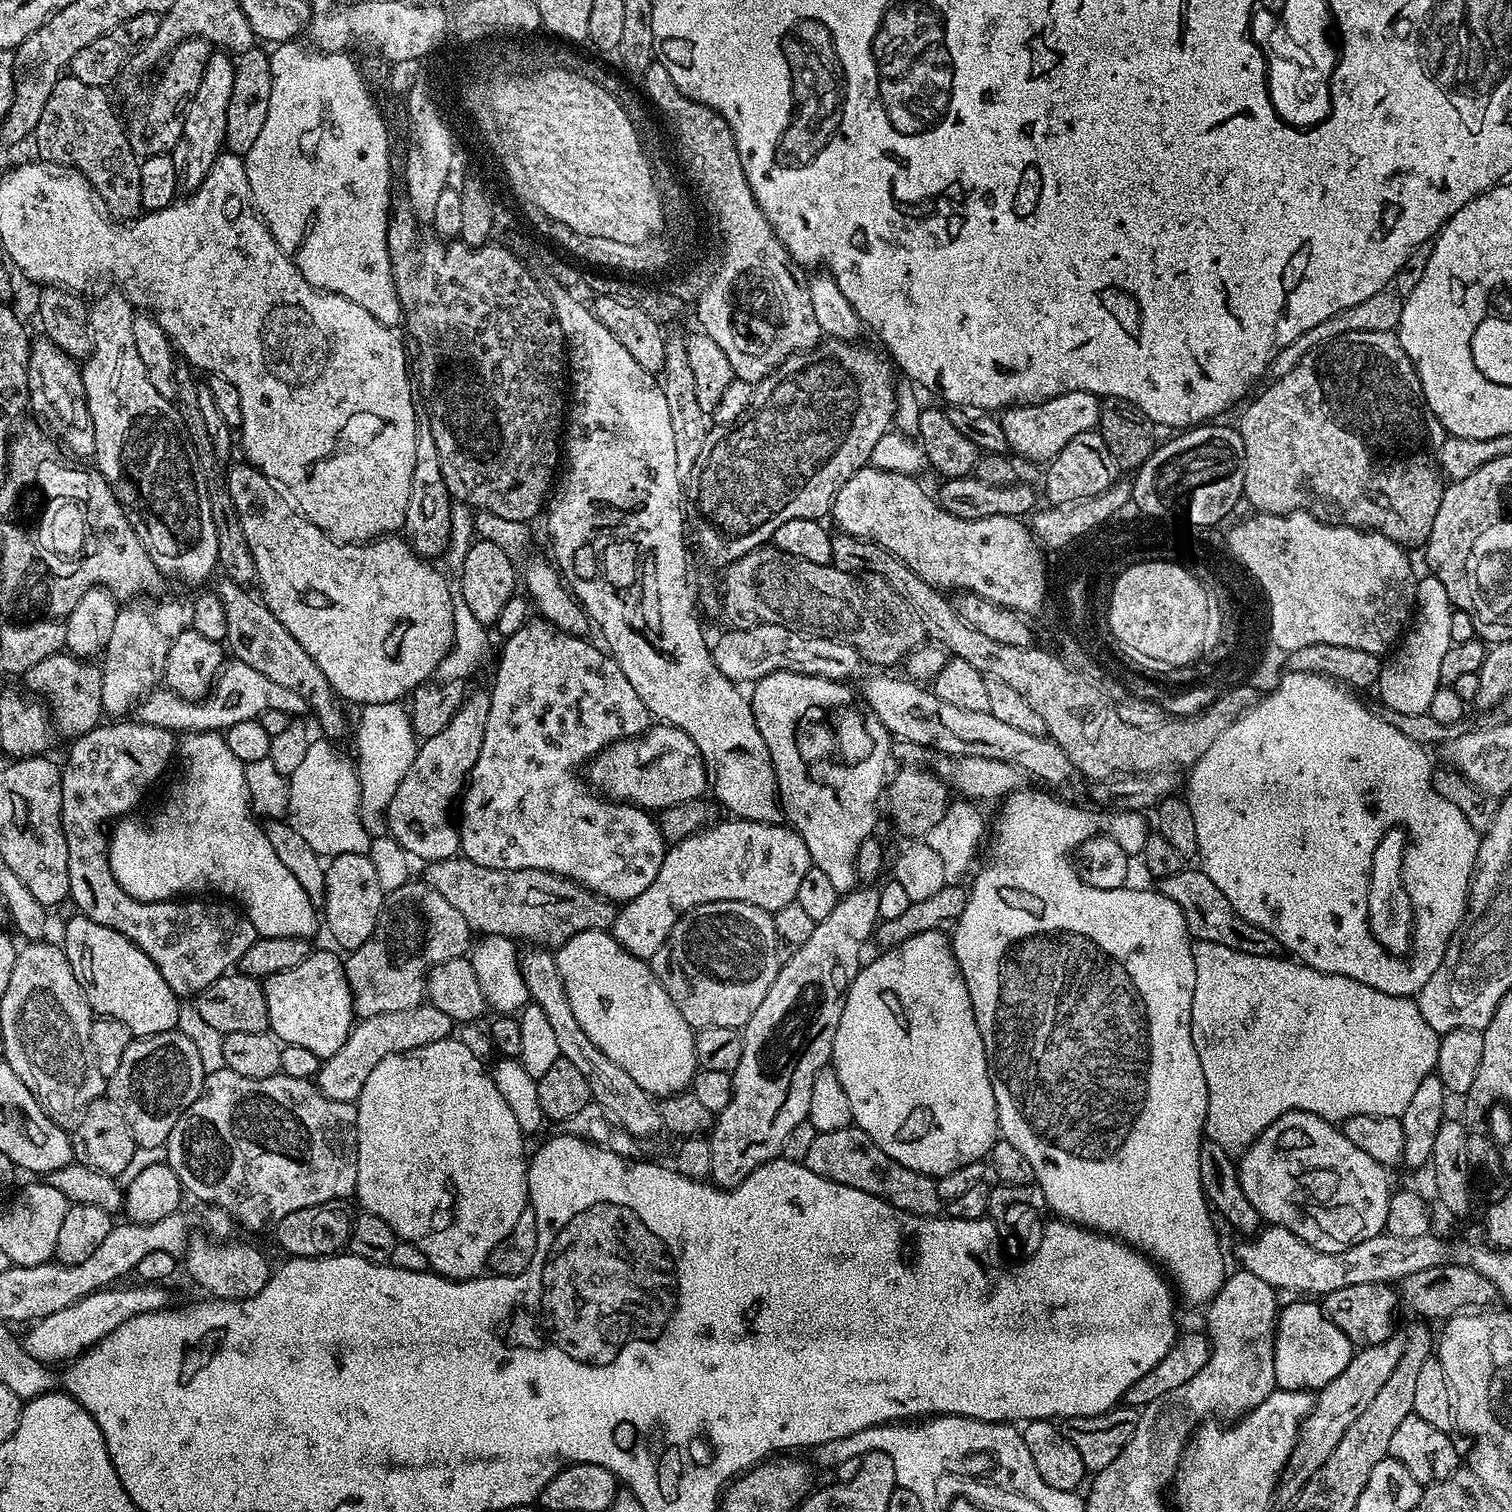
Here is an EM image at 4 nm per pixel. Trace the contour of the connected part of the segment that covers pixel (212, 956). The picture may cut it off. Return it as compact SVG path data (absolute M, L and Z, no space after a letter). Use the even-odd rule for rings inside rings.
M124 718L124 719L121 719L119 722L108 722L108 723L112 723L112 724L107 724L107 722L101 723L99 726L91 728L91 730L88 731L85 736L77 736L75 737L75 739L71 741L72 749L70 749L68 752L68 765L66 766L63 765L63 768L60 774L60 785L62 786L62 806L60 807L60 829L64 831L64 837L66 838L66 850L68 851L68 869L70 870L70 890L68 891L68 894L69 894L71 903L73 902L76 903L75 911L79 913L79 915L85 916L86 918L90 918L91 920L93 920L94 922L98 922L102 926L110 926L110 930L118 930L118 934L122 934L126 938L130 938L130 942L134 942L134 946L138 946L140 949L142 949L144 953L146 953L149 956L149 958L152 959L152 961L154 962L154 966L158 966L158 970L162 974L162 978L166 978L166 986L170 986L170 990L174 990L177 994L177 997L185 998L184 996L189 996L189 998L192 998L192 997L195 997L197 994L199 994L199 992L202 991L206 986L210 986L214 981L216 981L216 979L218 979L219 976L229 975L229 973L231 973L233 969L235 969L237 965L239 965L240 959L242 958L242 954L246 954L246 950L250 950L250 946L254 946L254 942L256 941L256 939L258 939L258 933L254 925L252 925L252 923L248 921L248 917L244 915L243 911L237 910L235 907L233 907L234 909L232 909L232 908L227 908L227 906L224 904L203 904L203 902L200 901L200 898L188 898L188 899L185 899L183 902L177 902L175 899L157 900L157 901L135 900L133 896L131 896L130 894L126 894L126 890L122 890L122 886L118 886L118 882L116 881L116 879L114 878L114 874L110 870L110 862L108 861L108 841L110 839L110 836L109 836L109 833L106 831L106 828L104 832L104 824L109 823L108 825L111 825L113 821L115 821L117 818L122 818L126 816L127 814L135 813L137 809L139 809L136 807L139 806L140 799L142 799L143 796L147 794L148 787L150 787L151 784L154 783L155 780L158 779L159 776L162 775L163 772L167 770L168 763L171 762L172 756L174 760L174 753L177 751L177 748L178 748L178 740L177 740L177 737L173 735L171 731L169 731L169 729L159 728L156 724L145 724L143 722L137 722L137 724L135 724L135 722L132 721L132 718Z

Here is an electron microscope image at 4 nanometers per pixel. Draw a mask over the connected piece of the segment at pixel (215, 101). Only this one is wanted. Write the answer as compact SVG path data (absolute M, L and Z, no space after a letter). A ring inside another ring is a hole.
M223 50L211 53L197 92L193 94L191 100L187 101L187 107L183 109L181 136L170 153L174 162L174 174L178 174L177 189L195 190L199 188L200 183L206 178L210 166L214 166L217 156L224 148L226 106L230 106L230 90L234 88L235 73L236 65L229 53Z

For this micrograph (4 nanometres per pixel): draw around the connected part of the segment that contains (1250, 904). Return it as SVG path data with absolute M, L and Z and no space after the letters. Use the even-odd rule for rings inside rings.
M1285 671L1283 675L1284 677L1277 682L1276 689L1269 696L1261 695L1248 711L1242 713L1238 722L1234 722L1230 726L1230 730L1226 730L1226 734L1218 734L1218 738L1212 743L1210 750L1206 750L1206 754L1202 754L1202 758L1198 758L1195 764L1191 765L1189 772L1192 773L1188 776L1186 799L1190 806L1190 814L1194 814L1194 826L1198 833L1199 867L1210 878L1210 882L1214 882L1214 886L1218 886L1218 890L1222 890L1222 894L1226 894L1230 906L1234 906L1234 910L1238 910L1238 914L1242 914L1242 918L1246 918L1246 922L1266 930L1280 943L1281 949L1287 950L1289 948L1293 952L1289 952L1293 957L1309 964L1314 970L1333 972L1339 976L1354 978L1366 986L1374 986L1374 990L1382 990L1384 994L1391 996L1419 997L1422 986L1426 986L1426 982L1430 982L1434 970L1438 970L1453 934L1464 923L1464 913L1468 910L1468 886L1472 882L1472 872L1476 868L1476 855L1480 849L1481 833L1476 832L1474 826L1470 826L1470 822L1466 822L1466 818L1462 815L1462 810L1458 810L1458 806L1446 802L1446 798L1442 798L1442 794L1438 794L1438 790L1434 790L1432 785L1434 767L1432 768L1427 754L1424 753L1427 751L1421 745L1406 738L1406 734L1394 730L1394 726L1386 723L1380 715L1371 712L1362 701L1355 700L1352 697L1355 695L1337 681L1330 680L1326 676L1315 676L1309 672ZM1308 780L1352 780L1354 782L1352 792L1346 792L1346 800L1348 800L1348 794L1352 794L1352 802L1348 804L1348 810L1346 810L1346 814L1350 816L1348 828L1344 822L1342 824L1344 832L1340 836L1340 842L1334 846L1336 848L1334 858L1330 860L1326 874L1324 874L1326 880L1322 882L1322 888L1320 888L1322 894L1314 898L1316 902L1312 902L1312 906L1314 906L1312 918L1304 918L1304 852L1288 852L1288 812L1292 812L1292 824L1296 824L1296 820L1300 820L1300 836L1304 836L1304 828L1308 828ZM1391 828L1400 828L1407 833L1403 885L1411 910L1415 911L1417 908L1421 908L1418 912L1419 932L1416 935L1418 946L1416 947L1416 964L1413 969L1406 969L1404 965L1396 963L1395 960L1389 960L1388 956L1385 956L1384 952L1377 948L1373 939L1368 937L1368 930L1371 926L1368 924L1367 894L1371 878L1371 862L1379 840Z

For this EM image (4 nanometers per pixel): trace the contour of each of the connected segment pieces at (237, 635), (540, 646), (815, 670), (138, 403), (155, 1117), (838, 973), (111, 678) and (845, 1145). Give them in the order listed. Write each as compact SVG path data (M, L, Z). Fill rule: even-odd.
M221 579L218 586L222 606L226 606L226 626L228 627L227 647L232 647L231 655L235 659L246 662L246 666L258 670L258 674L266 674L278 682L278 686L286 686L286 690L294 690L294 694L302 694L311 711L316 711L316 720L329 741L336 742L339 736L348 732L348 720L344 717L345 705L341 703L336 691L330 686L326 674L318 667L318 662L298 646L294 634L274 618L271 610L265 606L263 599L251 596L247 587L236 584L233 580ZM344 707L344 708L343 708Z
M529 618L518 634L503 641L496 681L490 687L492 705L482 750L472 768L470 783L462 793L464 809L458 819L460 846L463 855L478 862L478 866L546 870L575 880L613 902L627 902L658 878L666 851L661 825L635 804L601 798L582 776L580 781L576 771L609 744L645 735L650 727L650 713L618 662L607 651L599 652L588 642L585 637L563 632L543 618Z
M762 623L748 629L729 629L712 646L712 657L719 672L736 684L755 682L774 672L825 676L828 680L843 681L857 670L858 655L859 651L848 644L805 634L795 628Z
M119 290L104 292L96 301L91 301L88 320L92 324L92 355L87 357L82 364L82 375L84 378L84 389L86 390L86 402L90 406L90 418L94 422L94 442L96 443L96 455L94 457L95 467L108 479L108 483L119 493L118 499L125 509L137 521L144 523L142 527L142 539L148 545L152 553L152 560L160 568L161 573L167 577L178 576L182 580L204 580L218 568L218 534L214 526L214 518L210 514L210 498L208 497L208 480L204 471L200 468L198 454L186 434L186 426L180 417L179 407L169 397L158 394L154 390L150 378L146 378L146 366L142 366L142 358L138 358L138 346L134 346L134 330L132 329L132 318L134 315L133 305L127 296Z
M179 1030L133 1038L130 1046L126 1046L126 1054L122 1054L122 1062L114 1074L107 1077L106 1092L115 1101L118 1110L126 1118L132 1131L132 1137L141 1149L163 1149L170 1138L170 1130L174 1130L174 1122L199 1098L204 1091L206 1073L203 1070L202 1058L198 1047L190 1042L190 1038Z
M857 886L851 892L843 893L834 906L834 910L831 910L826 918L822 918L821 921L816 922L810 938L806 938L806 942L802 942L802 946L795 949L789 955L792 956L789 960L787 957L781 963L780 973L774 978L770 990L766 990L766 998L762 998L762 1006L758 1006L758 1010L754 1010L754 1014L744 1023L742 1029L744 1038L742 1062L738 1062L738 1066L730 1073L732 1077L732 1097L727 1106L715 1117L710 1133L710 1139L712 1141L712 1149L710 1150L712 1174L710 1180L717 1188L721 1190L737 1188L742 1182L746 1182L746 1178L750 1178L750 1174L754 1174L754 1170L758 1170L763 1164L768 1164L771 1160L777 1159L783 1153L784 1143L786 1142L786 1137L790 1134L790 1130L794 1130L794 1126L798 1126L801 1122L808 1119L810 1094L814 1090L814 1078L823 1068L829 1067L832 1058L834 1034L838 1030L838 1022L842 1018L844 997L848 994L850 978L856 976L861 970L860 955L862 954L862 946L873 939L873 931L878 923L879 893L880 889L876 886Z
M152 594L133 598L120 608L118 618L114 618L114 631L102 653L102 706L109 717L127 717L136 703L137 707L152 695L163 681L166 658L170 646L174 646L174 638L189 627L190 612L185 605L183 608L176 600L156 599L160 598Z
M849 1126L842 1130L817 1132L802 1163L815 1176L850 1186L854 1190L862 1190L866 1194L874 1194L874 1198L882 1198L903 1212L915 1216L941 1215L942 1202L938 1198L936 1180L894 1162L894 1158L881 1150L861 1128Z

